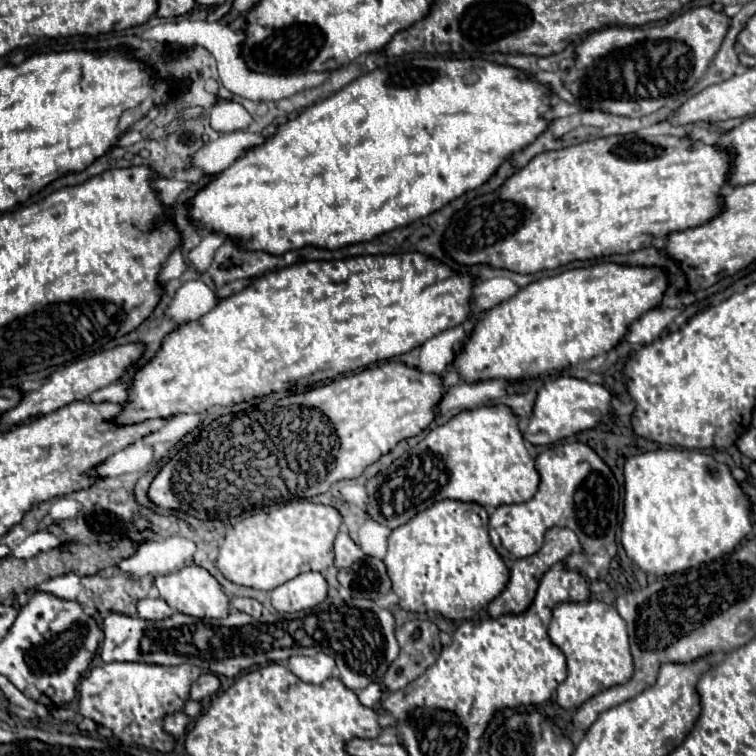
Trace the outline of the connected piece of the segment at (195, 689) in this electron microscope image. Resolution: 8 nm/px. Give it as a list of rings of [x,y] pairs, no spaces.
[[[202,674],[202,676],[192,684],[190,700],[198,700],[198,702],[202,702],[204,698],[212,696],[218,688],[220,688],[220,680],[218,680],[218,676],[214,676],[214,674]]]

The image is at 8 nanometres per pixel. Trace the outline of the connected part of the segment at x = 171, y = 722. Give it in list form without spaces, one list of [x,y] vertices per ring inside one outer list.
[[[176,712],[176,714],[166,716],[164,722],[162,722],[164,732],[168,732],[170,736],[182,736],[188,730],[188,724],[190,724],[190,718],[184,716],[182,712]]]

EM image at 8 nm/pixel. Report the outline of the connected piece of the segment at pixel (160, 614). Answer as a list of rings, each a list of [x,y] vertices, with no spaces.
[[[144,598],[138,602],[138,616],[144,620],[164,620],[172,616],[172,608],[162,598]]]

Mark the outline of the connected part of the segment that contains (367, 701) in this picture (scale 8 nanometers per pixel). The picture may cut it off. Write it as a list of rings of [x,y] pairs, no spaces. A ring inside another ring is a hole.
[[[370,684],[370,686],[366,686],[366,688],[358,694],[360,702],[362,702],[364,706],[370,706],[370,708],[380,702],[380,696],[382,696],[382,690],[380,690],[378,684]]]

